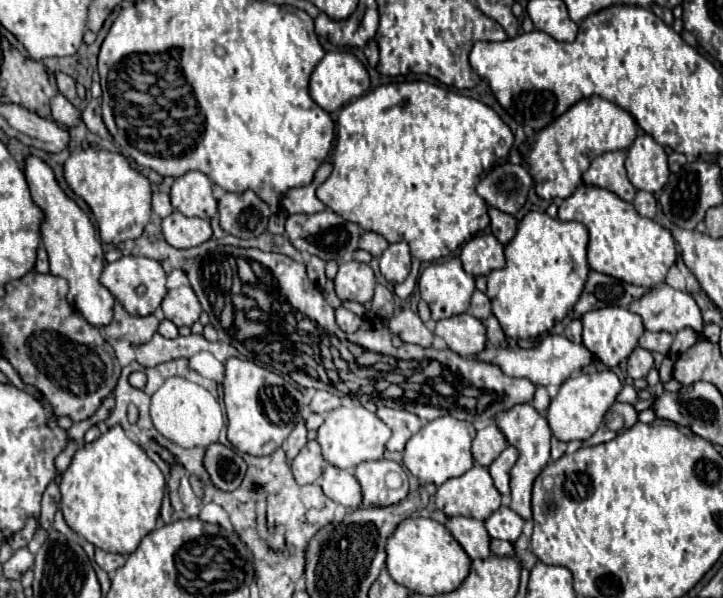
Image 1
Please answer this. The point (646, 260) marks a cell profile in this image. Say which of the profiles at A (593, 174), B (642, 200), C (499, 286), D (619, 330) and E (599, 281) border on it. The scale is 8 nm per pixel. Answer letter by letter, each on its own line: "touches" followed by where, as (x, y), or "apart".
A: touches (608, 190)
B: touches (639, 213)
C: touches (588, 237)
D: apart
E: touches (619, 279)

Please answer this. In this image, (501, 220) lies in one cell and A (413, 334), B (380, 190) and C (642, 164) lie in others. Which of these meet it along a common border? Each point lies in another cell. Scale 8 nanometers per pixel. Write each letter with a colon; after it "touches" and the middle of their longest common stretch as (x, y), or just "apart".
A: apart
B: touches (489, 218)
C: apart

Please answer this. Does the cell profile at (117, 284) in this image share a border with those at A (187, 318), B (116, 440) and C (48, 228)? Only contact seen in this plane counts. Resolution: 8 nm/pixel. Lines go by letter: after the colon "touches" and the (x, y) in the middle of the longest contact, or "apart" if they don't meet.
A: touches (162, 299)
B: apart
C: touches (104, 285)

